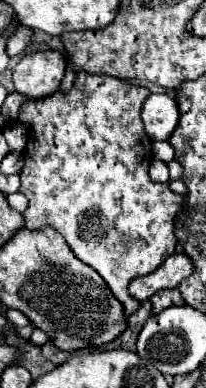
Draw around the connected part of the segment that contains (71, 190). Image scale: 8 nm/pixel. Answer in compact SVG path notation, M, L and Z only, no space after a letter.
M79 72L77 80L75 80L75 86L69 90L69 92L55 92L51 98L43 98L43 100L29 100L21 106L19 110L19 118L17 122L19 124L25 124L29 126L29 142L25 146L25 152L23 152L23 160L25 160L25 168L21 170L21 188L19 192L23 192L29 200L29 208L23 212L25 216L25 226L29 230L41 230L45 226L53 226L69 244L69 248L73 250L73 254L85 262L87 266L91 266L93 270L97 270L101 274L101 278L107 282L107 286L111 288L111 292L115 294L115 298L123 304L125 308L125 314L133 314L137 308L139 308L139 302L133 300L127 292L127 284L137 278L137 276L145 276L149 272L153 272L161 262L165 262L165 258L169 254L175 252L175 246L177 246L177 238L175 238L175 216L177 212L181 210L183 206L183 196L175 194L169 184L157 184L149 178L149 164L153 160L153 150L151 150L151 138L145 134L145 130L139 126L139 124L131 124L131 116L137 118L135 122L139 122L139 112L143 108L143 102L149 98L151 90L145 88L145 86L137 86L137 84L131 84L131 82L125 82L125 80L119 80L119 78L113 78L113 76L93 76L93 74L87 74L87 72Z

